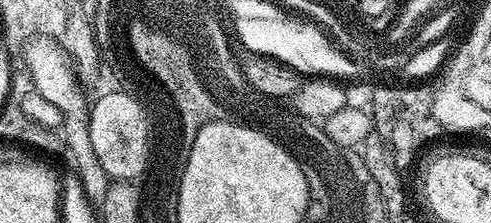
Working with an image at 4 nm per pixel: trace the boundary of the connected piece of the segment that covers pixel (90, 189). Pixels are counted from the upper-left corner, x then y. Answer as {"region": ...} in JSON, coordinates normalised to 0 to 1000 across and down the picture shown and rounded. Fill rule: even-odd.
{"region":[[[100,161],[75,175],[57,215],[57,269],[67,309],[71,390],[88,462],[108,466],[122,498],[122,520],[130,534],[126,570],[128,659],[138,673],[138,700],[147,713],[145,749],[155,771],[159,798],[167,807],[167,834],[181,897],[202,901],[218,861],[224,830],[224,798],[216,762],[200,726],[200,691],[191,691],[191,655],[183,637],[183,565],[179,561],[179,507],[183,475],[159,484],[151,448],[138,457],[138,413],[132,404],[138,377],[138,336],[132,332],[138,287],[130,269],[134,224],[128,193],[100,193]]]}

